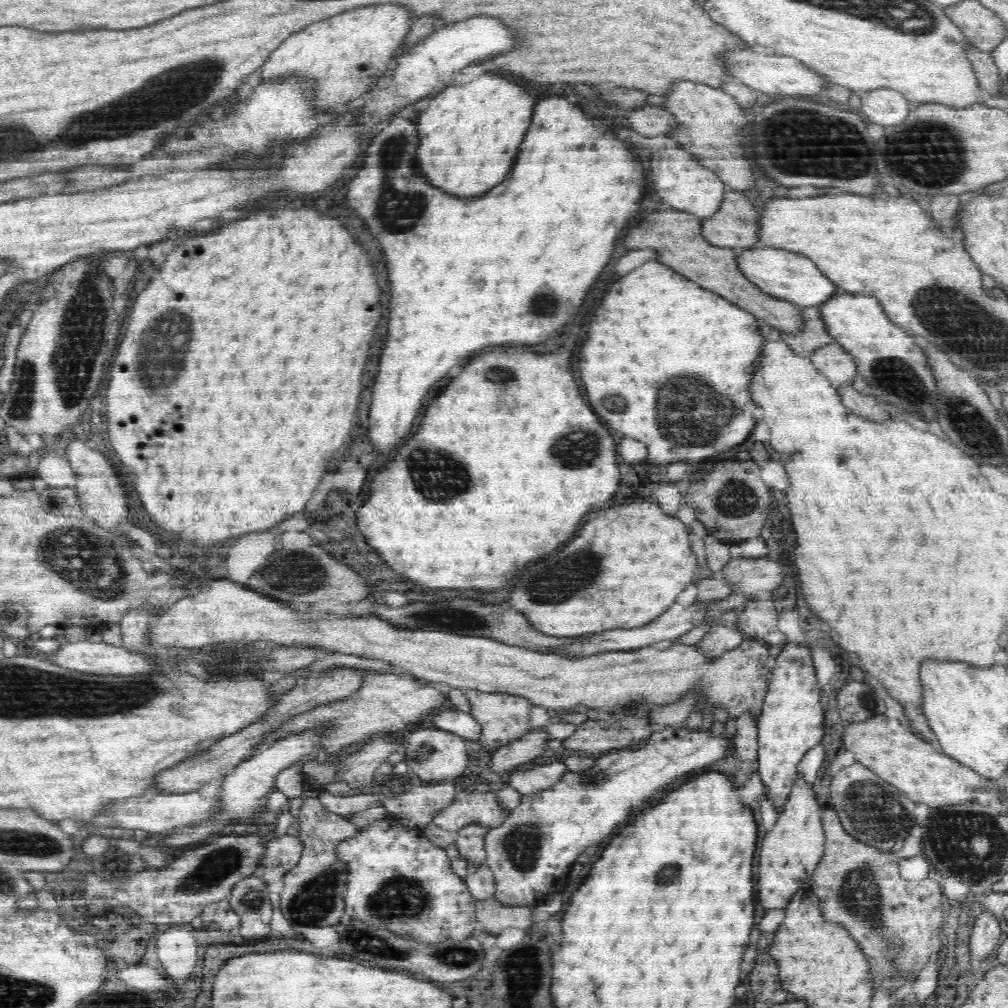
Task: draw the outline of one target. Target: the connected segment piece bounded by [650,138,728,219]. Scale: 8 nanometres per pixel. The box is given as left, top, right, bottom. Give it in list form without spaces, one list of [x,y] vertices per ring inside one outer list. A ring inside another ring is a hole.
[[[672,138],[669,139],[668,146],[668,150],[652,154],[650,158],[650,180],[654,184],[654,192],[662,202],[670,204],[676,210],[686,211],[703,219],[713,217],[721,209],[722,200],[728,191],[725,183],[713,170],[696,162],[696,158]]]

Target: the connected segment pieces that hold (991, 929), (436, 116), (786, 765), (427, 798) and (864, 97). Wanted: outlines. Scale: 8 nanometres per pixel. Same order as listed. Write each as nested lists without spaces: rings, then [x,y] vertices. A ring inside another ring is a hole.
[[[984,911],[975,919],[975,924],[970,932],[972,932],[969,942],[970,964],[976,966],[1000,946],[1002,929],[996,915]]]
[[[486,72],[478,80],[472,80],[464,86],[450,86],[440,96],[429,102],[428,108],[418,118],[418,166],[422,174],[436,187],[442,186],[442,190],[450,190],[450,194],[462,194],[462,196],[474,196],[490,190],[490,186],[496,186],[502,182],[502,178],[510,172],[510,166],[514,166],[518,146],[522,144],[522,138],[528,132],[530,120],[534,114],[534,98],[526,92],[526,88],[504,74]],[[432,122],[434,122],[434,136],[452,136],[452,138],[432,138]]]
[[[786,642],[775,660],[768,692],[758,716],[758,751],[755,768],[768,787],[771,802],[780,814],[790,798],[791,787],[799,775],[798,766],[806,751],[822,742],[824,712],[820,703],[818,677],[812,662],[811,649],[805,644]]]
[[[455,778],[422,783],[398,797],[384,798],[382,805],[387,814],[398,817],[406,829],[420,833],[439,811],[459,796],[454,783]]]
[[[891,88],[863,92],[860,94],[860,111],[868,116],[870,122],[880,126],[896,126],[902,124],[912,108],[902,93]]]

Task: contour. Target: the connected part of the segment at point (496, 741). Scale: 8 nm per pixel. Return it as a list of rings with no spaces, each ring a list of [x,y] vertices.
[[[467,689],[464,694],[470,703],[471,715],[480,726],[480,754],[482,756],[495,754],[498,749],[502,749],[513,740],[518,739],[528,729],[533,707],[530,699],[503,691],[485,693],[476,689]]]

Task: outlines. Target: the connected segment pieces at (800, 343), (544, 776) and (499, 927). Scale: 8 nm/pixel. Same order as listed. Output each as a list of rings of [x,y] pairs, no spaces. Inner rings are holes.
[[[818,305],[803,308],[805,328],[801,333],[781,333],[782,340],[798,355],[808,357],[817,348],[832,343],[832,335],[827,332]]]
[[[549,758],[548,763],[523,771],[510,773],[509,782],[522,796],[551,787],[568,770],[562,758]]]
[[[496,899],[477,900],[475,913],[478,927],[494,935],[500,934],[504,928],[528,928],[539,917],[527,906],[508,907]]]

